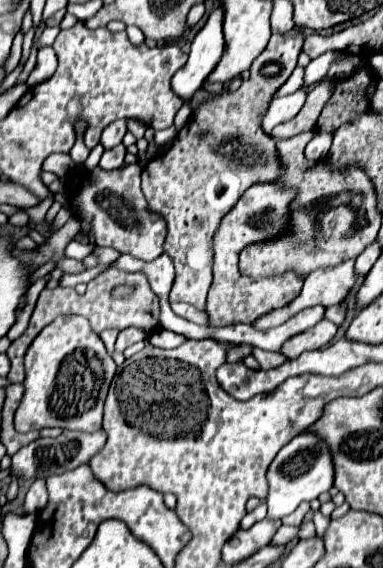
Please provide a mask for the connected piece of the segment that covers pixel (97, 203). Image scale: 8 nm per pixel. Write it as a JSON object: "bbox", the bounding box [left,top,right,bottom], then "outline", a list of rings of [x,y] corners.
{"bbox":[69,163,165,261],"outline":[[[131,163],[131,165],[123,165],[119,169],[101,169],[99,165],[93,171],[85,171],[85,173],[71,173],[69,179],[79,179],[81,183],[77,183],[77,187],[71,187],[71,211],[81,219],[87,221],[91,225],[91,231],[81,231],[83,237],[87,239],[89,235],[95,237],[97,245],[107,245],[117,249],[119,253],[129,253],[141,261],[153,261],[163,253],[163,239],[165,239],[165,221],[161,215],[151,213],[147,209],[147,201],[143,197],[141,191],[141,165],[139,163]]]}

